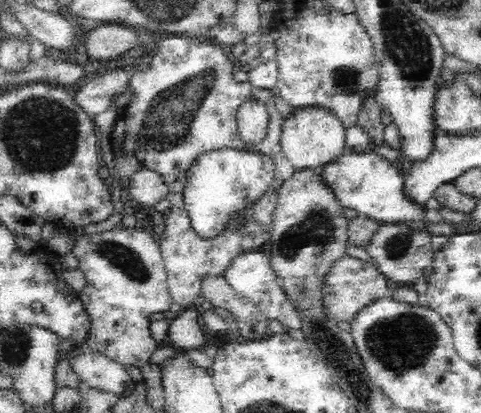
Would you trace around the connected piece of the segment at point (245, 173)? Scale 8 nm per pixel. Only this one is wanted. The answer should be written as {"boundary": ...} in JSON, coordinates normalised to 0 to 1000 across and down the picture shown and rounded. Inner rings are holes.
{"boundary":[[[484,361],[422,370],[391,416],[385,443],[385,508],[393,518],[401,554],[422,576],[451,569],[476,540],[474,530],[484,518],[491,523],[493,513],[534,489],[555,465],[570,429],[572,402],[555,375]]]}

